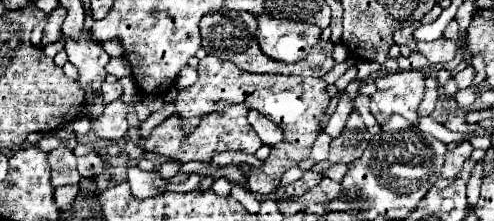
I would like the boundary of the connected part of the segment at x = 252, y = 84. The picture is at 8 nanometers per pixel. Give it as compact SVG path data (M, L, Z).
M208 55L208 57L202 59L200 65L198 65L198 81L196 81L192 87L188 87L188 89L178 91L178 97L176 97L176 113L186 119L184 125L188 127L188 123L198 123L198 117L202 117L202 115L206 115L206 113L212 111L212 109L210 109L210 107L212 107L210 103L220 103L220 105L246 103L250 109L256 109L256 111L264 113L264 115L266 115L268 119L272 119L280 129L284 129L284 139L272 147L272 153L270 153L270 157L266 159L266 163L264 163L262 167L252 169L252 175L250 175L250 191L268 195L268 193L272 193L272 191L276 191L276 189L280 187L280 179L282 179L282 175L284 175L290 167L296 167L296 165L300 165L302 161L306 161L306 159L310 157L312 145L314 145L314 141L316 141L316 137L318 137L316 133L318 133L318 129L320 129L322 115L324 115L326 109L328 109L330 97L326 95L326 81L324 81L324 79L248 73L248 71L236 69L236 65L232 65L230 61L220 61L218 57Z

